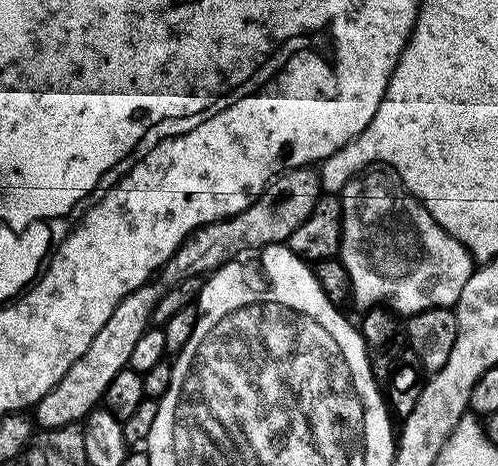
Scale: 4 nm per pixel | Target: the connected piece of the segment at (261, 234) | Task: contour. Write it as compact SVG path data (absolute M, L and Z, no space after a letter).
M290 167L279 172L244 211L200 227L162 264L156 279L136 287L136 291L132 291L118 304L108 323L96 331L96 339L88 343L88 351L84 351L84 355L80 355L80 359L68 367L64 379L60 379L60 383L56 383L56 387L52 387L52 391L48 391L48 395L44 395L33 406L33 420L42 429L85 422L89 413L103 404L108 383L112 383L112 379L116 379L116 375L120 375L120 371L129 366L136 342L140 335L146 333L156 305L170 288L186 279L205 278L222 265L239 260L243 255L253 254L269 245L283 244L292 235L292 231L296 231L296 227L300 227L300 223L312 215L312 207L316 207L323 195L322 179L317 168Z

